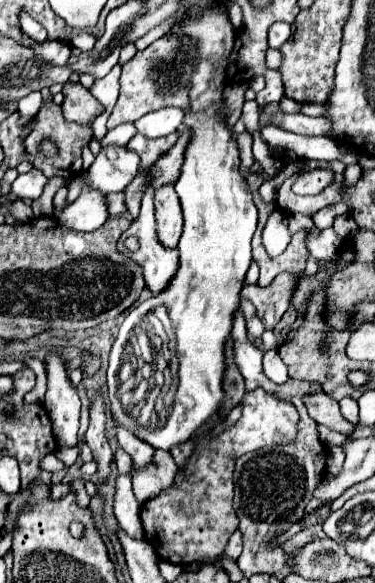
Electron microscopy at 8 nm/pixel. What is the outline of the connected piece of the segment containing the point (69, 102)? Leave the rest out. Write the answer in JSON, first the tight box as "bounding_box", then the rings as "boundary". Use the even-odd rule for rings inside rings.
{"bounding_box":[63,83,105,125],"boundary":[[[65,83],[63,95],[63,115],[67,121],[91,125],[93,119],[105,111],[105,107],[89,93],[89,89],[79,83]]]}

